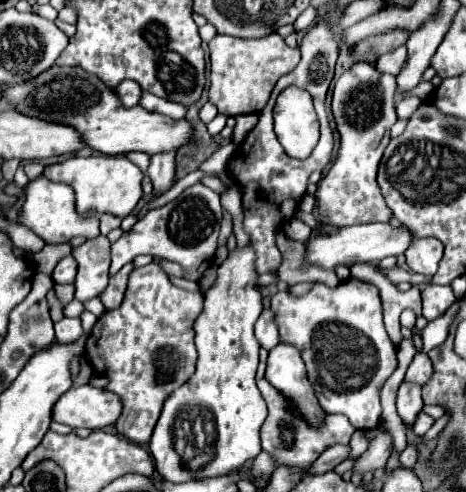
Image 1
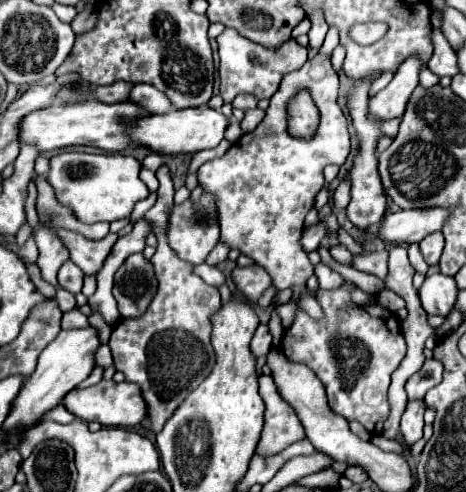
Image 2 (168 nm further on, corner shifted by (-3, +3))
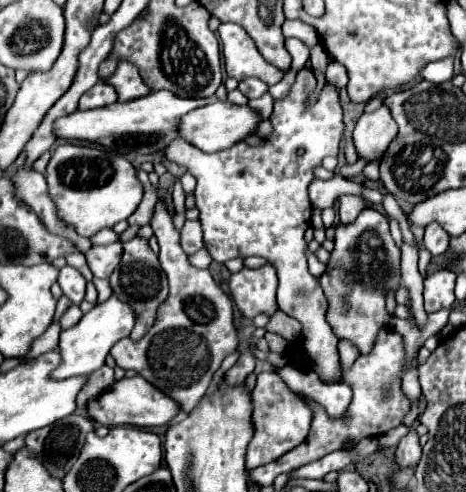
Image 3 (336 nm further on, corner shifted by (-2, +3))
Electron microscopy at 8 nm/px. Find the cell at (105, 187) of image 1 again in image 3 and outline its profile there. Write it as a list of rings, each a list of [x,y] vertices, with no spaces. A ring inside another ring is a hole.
[[[64,143],[64,145],[58,145],[54,151],[52,151],[52,159],[48,163],[48,169],[46,169],[46,181],[48,181],[48,191],[50,191],[50,197],[58,209],[58,217],[74,227],[74,231],[80,235],[80,237],[92,237],[96,235],[100,229],[106,229],[106,227],[114,227],[118,221],[124,221],[128,219],[136,207],[140,205],[142,201],[142,183],[138,181],[138,175],[136,175],[136,169],[132,167],[130,161],[126,161],[124,157],[120,155],[104,155],[104,153],[96,153],[96,147],[88,147],[88,145],[74,145],[74,143]]]

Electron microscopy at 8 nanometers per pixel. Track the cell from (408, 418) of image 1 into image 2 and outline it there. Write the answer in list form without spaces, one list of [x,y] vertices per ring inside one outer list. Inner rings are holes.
[[[407,401],[407,409],[401,417],[401,433],[407,445],[413,445],[423,437],[423,413],[425,401]]]

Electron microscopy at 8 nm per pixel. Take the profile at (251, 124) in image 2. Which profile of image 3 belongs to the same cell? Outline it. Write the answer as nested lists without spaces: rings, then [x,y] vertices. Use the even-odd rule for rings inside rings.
[[[264,93],[262,97],[248,101],[248,105],[252,105],[254,109],[260,109],[260,115],[262,115],[264,119],[270,117],[270,113],[272,113],[272,103],[274,103],[274,99],[272,99],[270,93]]]

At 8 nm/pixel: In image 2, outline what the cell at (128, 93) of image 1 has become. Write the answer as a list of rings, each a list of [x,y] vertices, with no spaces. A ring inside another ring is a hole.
[[[117,81],[113,85],[105,85],[105,87],[97,87],[93,91],[93,97],[97,97],[103,103],[125,103],[129,101],[129,93],[131,93],[133,85],[127,81]]]

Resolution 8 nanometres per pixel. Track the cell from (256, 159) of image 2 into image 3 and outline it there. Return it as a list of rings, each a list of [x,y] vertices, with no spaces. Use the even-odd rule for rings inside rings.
[[[308,69],[296,75],[296,83],[290,95],[286,99],[274,101],[274,111],[270,115],[274,131],[266,139],[264,145],[250,147],[246,143],[236,143],[234,147],[224,149],[224,151],[204,153],[198,147],[190,145],[188,141],[176,139],[172,141],[170,147],[164,149],[164,157],[168,161],[174,161],[186,167],[186,171],[194,175],[194,179],[198,181],[194,197],[196,197],[196,207],[200,211],[200,225],[206,235],[204,247],[208,249],[210,257],[218,263],[226,263],[228,259],[234,259],[234,257],[246,259],[246,257],[259,256],[268,259],[278,269],[278,279],[280,279],[278,307],[286,315],[300,321],[304,349],[314,363],[314,371],[318,373],[322,383],[338,383],[342,375],[340,355],[338,355],[338,337],[332,333],[330,325],[326,323],[328,301],[324,297],[322,287],[318,279],[308,271],[308,263],[304,257],[304,249],[308,244],[304,241],[304,231],[310,227],[310,215],[312,215],[312,203],[308,199],[308,185],[314,179],[312,169],[318,167],[324,157],[338,155],[344,123],[342,123],[342,107],[338,101],[338,91],[332,85],[324,85],[316,105],[312,107],[304,105],[306,95],[314,87],[316,87],[316,79]]]

